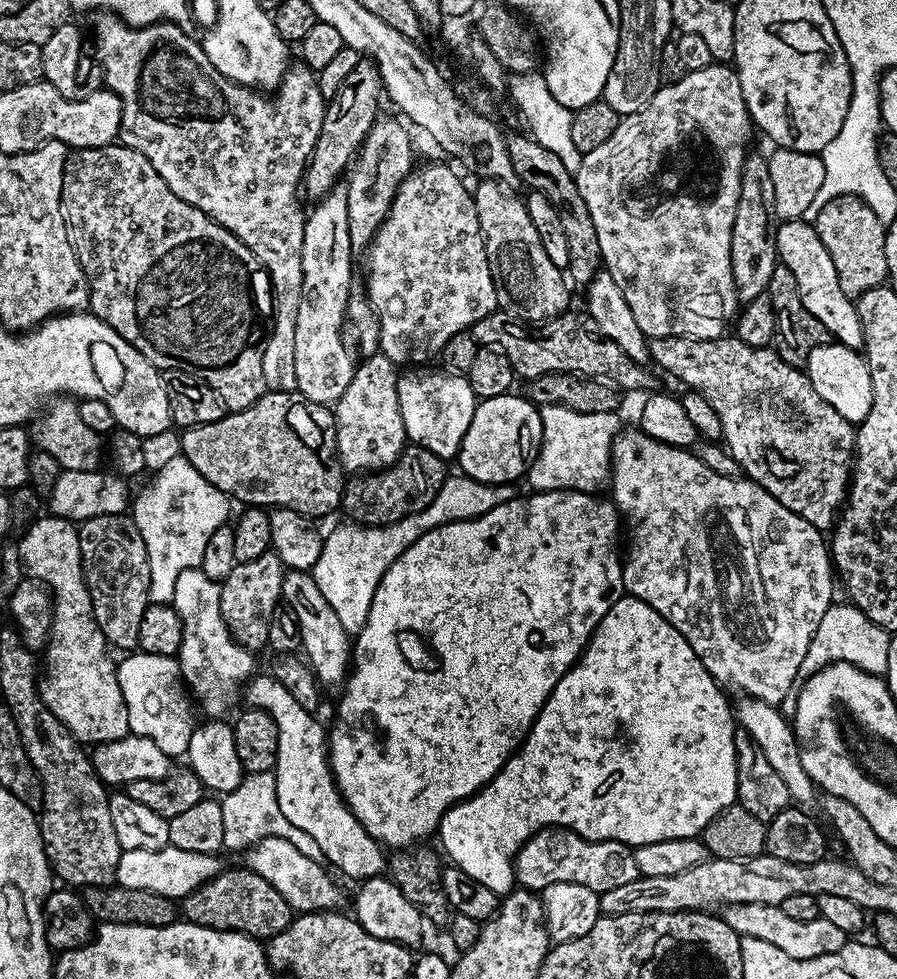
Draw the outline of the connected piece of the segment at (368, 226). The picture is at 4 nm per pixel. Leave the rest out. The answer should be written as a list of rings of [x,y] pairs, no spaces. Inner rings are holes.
[[[377,119],[376,125],[370,130],[370,134],[364,139],[364,144],[354,161],[351,169],[352,181],[346,184],[348,189],[348,221],[350,222],[350,242],[353,249],[364,250],[372,243],[372,239],[378,234],[382,222],[388,216],[390,206],[398,194],[400,184],[414,171],[412,165],[412,136],[396,120]]]

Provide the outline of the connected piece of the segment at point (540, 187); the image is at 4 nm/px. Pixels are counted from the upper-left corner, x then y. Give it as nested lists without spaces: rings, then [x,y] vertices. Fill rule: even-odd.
[[[521,132],[507,133],[504,136],[506,154],[510,154],[510,166],[514,170],[516,180],[525,184],[525,189],[538,194],[546,194],[546,198],[554,202],[558,210],[558,218],[562,218],[562,227],[566,233],[566,246],[570,246],[567,275],[573,281],[576,279],[581,286],[587,286],[592,283],[597,272],[602,268],[598,230],[594,230],[594,218],[590,218],[590,210],[586,210],[586,202],[578,190],[575,175],[570,170],[566,170],[566,166],[562,166],[558,154],[546,150],[546,146],[542,146],[531,134]]]

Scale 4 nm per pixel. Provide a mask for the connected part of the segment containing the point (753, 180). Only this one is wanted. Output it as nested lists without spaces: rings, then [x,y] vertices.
[[[749,151],[742,166],[742,190],[738,198],[738,210],[734,210],[734,230],[730,234],[730,262],[734,274],[736,298],[741,305],[765,295],[770,286],[770,274],[774,274],[776,255],[776,229],[778,221],[774,210],[774,182],[770,179],[768,156]]]

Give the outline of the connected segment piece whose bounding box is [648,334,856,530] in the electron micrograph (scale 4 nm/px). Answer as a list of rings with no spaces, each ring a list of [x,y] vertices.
[[[725,334],[713,340],[695,340],[685,336],[653,336],[648,341],[648,354],[654,364],[655,362],[661,364],[674,379],[681,380],[685,384],[683,386],[685,389],[700,392],[706,398],[706,402],[710,402],[710,406],[714,406],[714,410],[722,422],[722,430],[724,431],[722,440],[726,445],[726,451],[729,456],[735,458],[741,473],[747,479],[758,485],[759,488],[766,489],[775,500],[782,502],[782,506],[786,506],[786,510],[798,514],[798,518],[810,522],[810,526],[828,530],[835,525],[848,499],[850,477],[856,454],[856,428],[846,418],[842,418],[842,414],[838,414],[838,410],[834,410],[834,406],[830,406],[830,402],[826,402],[822,398],[822,394],[818,394],[818,390],[814,390],[804,368],[790,366],[790,362],[783,360],[775,347],[755,348],[754,346],[746,346],[746,342],[742,342],[734,334]]]

